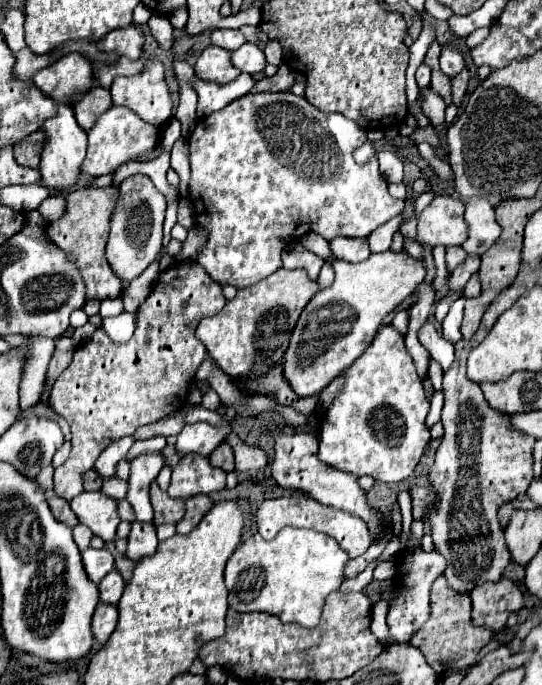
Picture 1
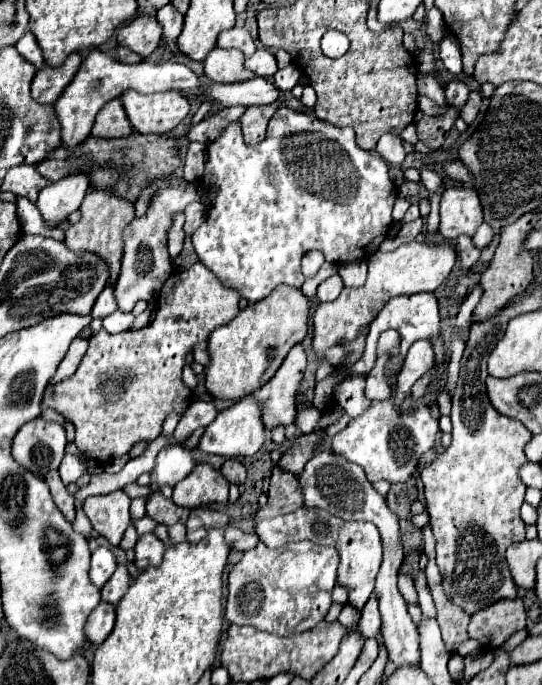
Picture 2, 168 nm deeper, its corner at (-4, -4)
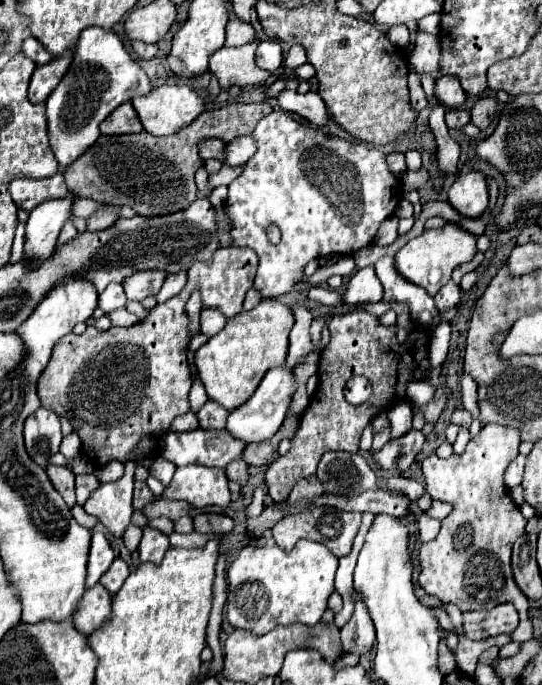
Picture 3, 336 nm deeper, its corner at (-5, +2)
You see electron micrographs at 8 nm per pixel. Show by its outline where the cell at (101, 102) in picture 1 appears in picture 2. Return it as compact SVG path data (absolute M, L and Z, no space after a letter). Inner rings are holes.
M110 99L96 115L96 121L92 125L92 135L114 139L114 137L126 137L128 133L130 133L130 121L126 119L120 99Z

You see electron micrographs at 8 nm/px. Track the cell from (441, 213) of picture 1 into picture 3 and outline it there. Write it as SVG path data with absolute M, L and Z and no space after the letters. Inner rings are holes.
M481 171L459 175L447 191L449 203L467 217L481 217L489 203L487 177Z

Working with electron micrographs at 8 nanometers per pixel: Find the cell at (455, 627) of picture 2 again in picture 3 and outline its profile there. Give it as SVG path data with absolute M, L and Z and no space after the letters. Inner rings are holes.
M429 515L419 517L419 529L421 529L419 535L421 535L421 541L431 541L439 533L439 527L441 527L439 519L433 519Z

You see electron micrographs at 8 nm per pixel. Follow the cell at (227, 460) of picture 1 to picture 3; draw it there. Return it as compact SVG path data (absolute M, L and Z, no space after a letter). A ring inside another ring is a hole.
M239 459L239 461L233 461L231 465L227 465L225 473L227 473L229 481L235 481L235 483L239 483L241 487L247 483L247 477L249 477L249 473L247 473L247 463L245 463L243 459Z

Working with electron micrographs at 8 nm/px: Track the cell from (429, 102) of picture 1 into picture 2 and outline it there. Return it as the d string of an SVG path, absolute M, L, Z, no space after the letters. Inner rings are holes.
M418 73L420 77L424 77L424 81L418 81L418 91L428 95L438 107L444 107L446 105L446 99L444 99L444 91L440 87L440 83L436 81L434 75L430 73Z

